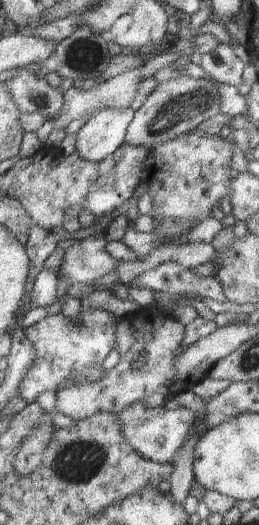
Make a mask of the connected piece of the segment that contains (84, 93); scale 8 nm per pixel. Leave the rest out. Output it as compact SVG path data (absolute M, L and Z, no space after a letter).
M140 66L128 70L90 90L74 87L68 89L64 93L64 108L56 118L53 128L65 129L70 122L78 118L85 120L85 123L90 122L104 108L130 109L140 83L146 79L142 75L142 68L143 66Z

